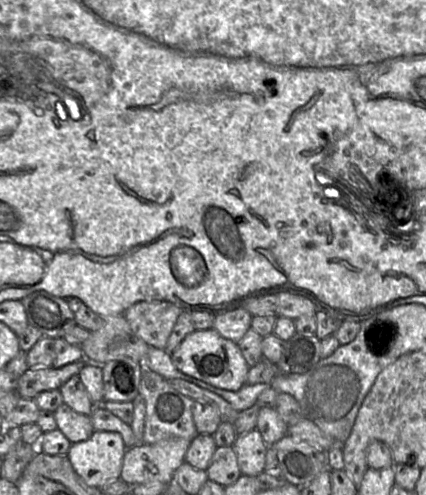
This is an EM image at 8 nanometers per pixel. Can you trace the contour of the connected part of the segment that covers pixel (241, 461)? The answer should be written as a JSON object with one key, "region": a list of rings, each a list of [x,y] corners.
{"region":[[[256,429],[237,434],[233,449],[242,475],[257,477],[264,472],[268,447]]]}

